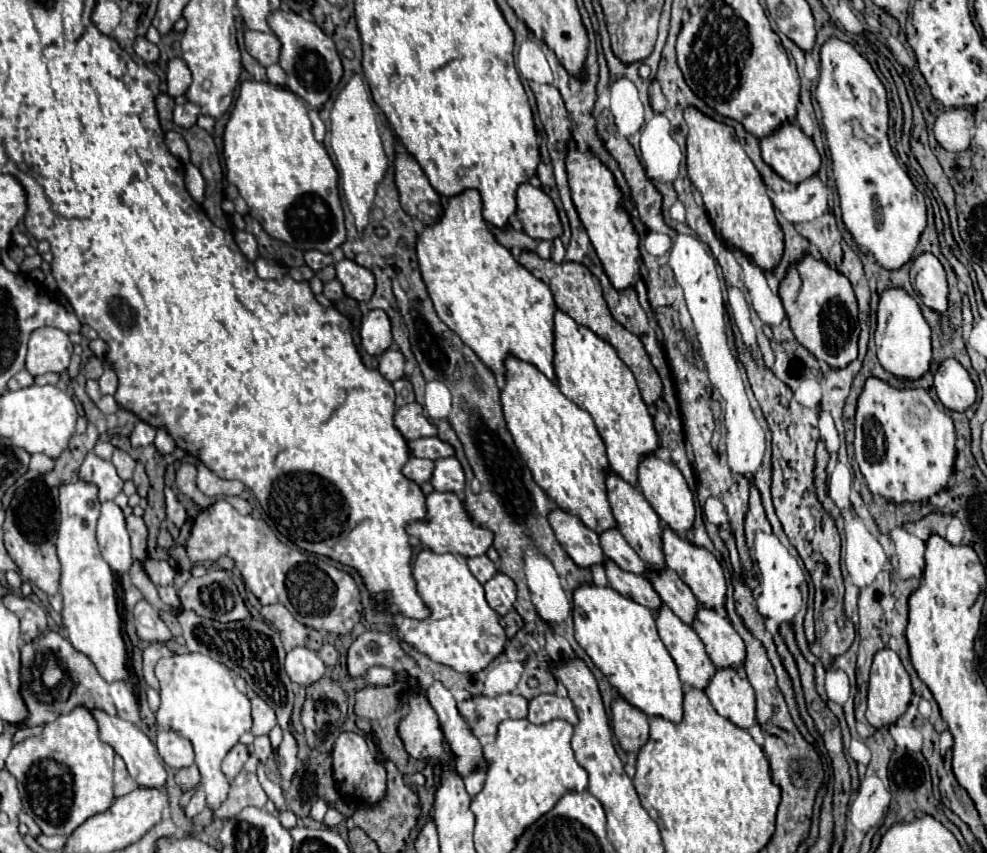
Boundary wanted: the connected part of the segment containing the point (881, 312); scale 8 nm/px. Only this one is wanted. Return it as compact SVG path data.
M886 288L880 294L874 340L880 364L898 378L920 378L930 368L930 326L924 320L918 302L904 288Z

